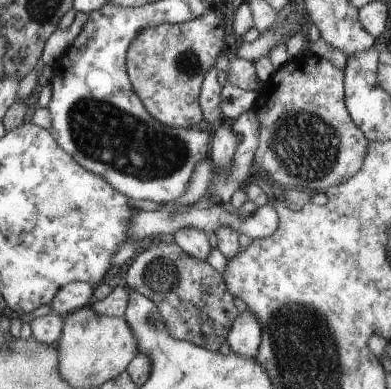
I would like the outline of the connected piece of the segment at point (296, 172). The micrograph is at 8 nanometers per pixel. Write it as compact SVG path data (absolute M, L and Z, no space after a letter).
M319 52L309 57L298 55L296 58L291 58L287 63L284 63L276 72L271 75L271 78L260 84L257 99L253 104L252 110L257 114L260 121L260 142L254 155L254 161L267 171L276 181L276 189L295 188L303 191L308 191L312 194L325 192L331 186L338 186L353 178L359 170L362 169L366 155L368 154L369 140L362 130L354 123L353 117L350 115L349 108L346 106L345 98L345 71L335 67L331 61L325 59Z

